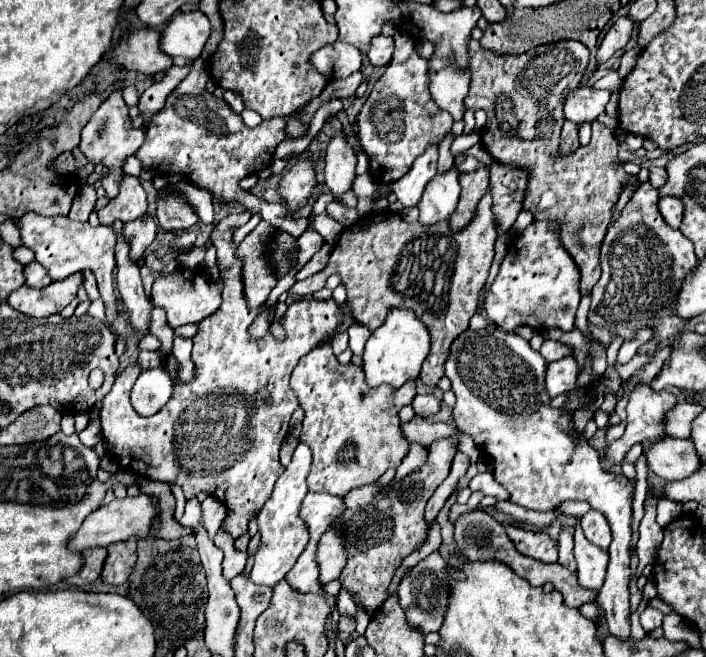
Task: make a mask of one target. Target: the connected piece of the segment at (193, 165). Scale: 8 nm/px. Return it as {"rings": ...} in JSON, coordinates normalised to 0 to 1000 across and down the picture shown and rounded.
{"rings":[[[279,88],[268,116],[237,146],[234,164],[220,174],[208,192],[205,216],[191,237],[200,244],[203,256],[211,256],[217,265],[251,265],[271,280],[296,289],[313,311],[337,306],[357,326],[370,323],[373,335],[422,362],[438,346],[436,333],[409,332],[401,311],[357,300],[339,286],[339,274],[384,253],[387,231],[398,216],[398,177],[373,183],[367,192],[353,195],[316,149],[293,140],[293,122],[296,110],[290,91]]]}

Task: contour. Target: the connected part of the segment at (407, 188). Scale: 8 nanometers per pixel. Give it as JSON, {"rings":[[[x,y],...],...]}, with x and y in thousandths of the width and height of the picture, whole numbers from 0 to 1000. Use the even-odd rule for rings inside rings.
{"rings":[[[608,219],[602,231],[585,247],[582,259],[554,280],[562,304],[571,314],[593,311],[599,289],[610,274],[610,268],[616,268],[616,262],[619,262],[619,219]]]}

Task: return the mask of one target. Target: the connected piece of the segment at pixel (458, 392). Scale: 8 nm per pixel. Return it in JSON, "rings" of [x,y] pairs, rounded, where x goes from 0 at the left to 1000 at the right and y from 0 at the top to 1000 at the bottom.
{"rings":[[[661,502],[639,527],[639,542],[630,554],[630,572],[642,584],[647,615],[642,621],[644,648],[653,658],[670,664],[676,682],[698,712],[701,731],[721,749],[721,761],[758,779],[778,779],[803,761],[831,761],[840,776],[851,779],[868,810],[863,831],[863,865],[860,880],[846,904],[846,922],[860,944],[863,962],[880,974],[891,971],[891,831],[894,831],[894,752],[897,737],[882,721],[868,721],[851,709],[848,688],[812,654],[812,627],[797,621],[780,621],[780,603],[772,591],[775,551],[758,536],[749,521],[729,505],[701,502]]]}

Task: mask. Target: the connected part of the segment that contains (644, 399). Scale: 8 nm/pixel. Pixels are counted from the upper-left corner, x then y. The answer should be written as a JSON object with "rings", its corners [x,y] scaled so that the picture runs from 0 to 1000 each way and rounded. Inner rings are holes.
{"rings":[[[908,584],[897,594],[888,615],[888,654],[860,682],[860,697],[865,706],[877,706],[885,688],[911,670],[933,670],[942,661],[942,630],[956,621],[959,606],[950,597],[925,597],[919,588]]]}

